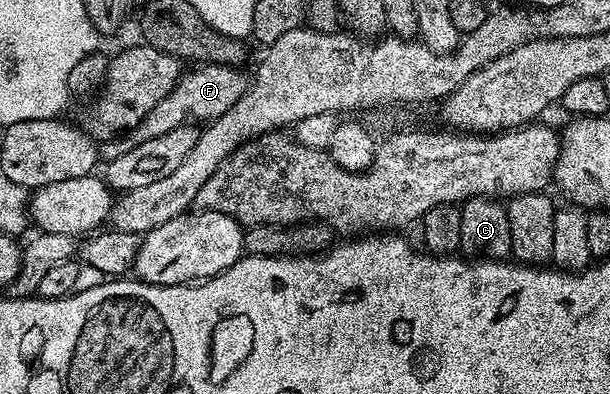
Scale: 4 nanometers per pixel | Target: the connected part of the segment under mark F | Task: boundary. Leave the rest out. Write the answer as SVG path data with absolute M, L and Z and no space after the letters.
M207 63L199 64L190 69L192 70L188 72L185 70L179 76L172 91L164 99L156 103L151 111L148 111L148 115L140 121L137 127L125 134L126 139L106 141L99 144L100 157L103 162L120 159L120 155L132 151L133 148L159 135L167 134L168 131L174 130L176 126L185 124L186 115L192 116L189 117L192 119L211 121L219 118L222 114L226 114L239 101L242 94L242 86L240 87L240 74L242 73L239 68Z

